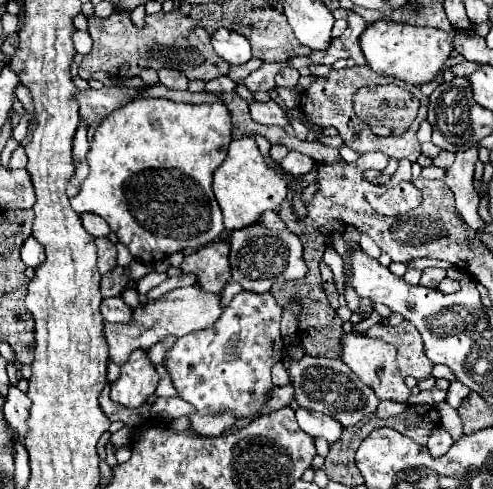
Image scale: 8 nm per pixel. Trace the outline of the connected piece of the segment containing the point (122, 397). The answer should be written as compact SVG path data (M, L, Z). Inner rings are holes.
M135 349L131 357L121 365L121 375L111 383L111 399L123 407L139 407L155 393L159 375L151 365L147 351Z

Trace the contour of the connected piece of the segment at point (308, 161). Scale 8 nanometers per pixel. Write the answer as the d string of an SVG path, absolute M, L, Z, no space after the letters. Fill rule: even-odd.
M291 151L283 161L281 161L281 167L291 173L291 175L303 175L303 173L309 173L313 169L315 161L303 153L297 153L297 151Z

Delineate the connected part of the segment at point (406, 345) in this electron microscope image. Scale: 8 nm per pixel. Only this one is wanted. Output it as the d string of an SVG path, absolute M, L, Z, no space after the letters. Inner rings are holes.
M405 319L397 327L391 327L387 323L377 323L367 329L367 335L381 337L383 341L395 345L397 367L399 367L401 377L415 377L417 381L431 377L433 363L427 361L421 333L415 329L415 325L411 325L411 321Z

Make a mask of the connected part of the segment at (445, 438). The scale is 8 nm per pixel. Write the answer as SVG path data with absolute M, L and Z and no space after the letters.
M437 425L429 437L429 443L427 443L427 449L431 451L433 457L439 457L439 455L445 455L449 451L449 447L453 445L453 437L447 429L443 429L441 425Z

